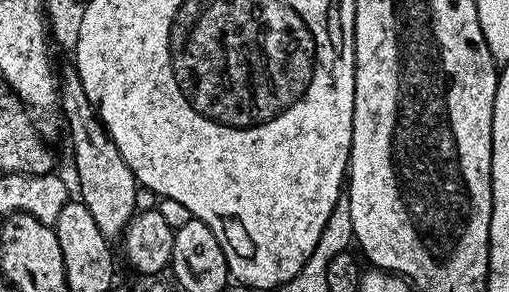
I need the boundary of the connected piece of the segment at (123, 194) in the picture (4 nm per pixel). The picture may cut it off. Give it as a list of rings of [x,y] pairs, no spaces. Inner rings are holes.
[[[68,63],[64,70],[59,70],[58,88],[58,107],[64,111],[64,121],[72,136],[72,161],[76,164],[76,177],[80,180],[79,200],[83,201],[86,211],[90,211],[94,223],[98,223],[98,231],[102,231],[104,237],[119,238],[138,212],[136,176],[130,171],[126,159],[122,159],[122,151],[118,151],[114,139],[96,114],[96,108],[90,103],[75,64]]]

